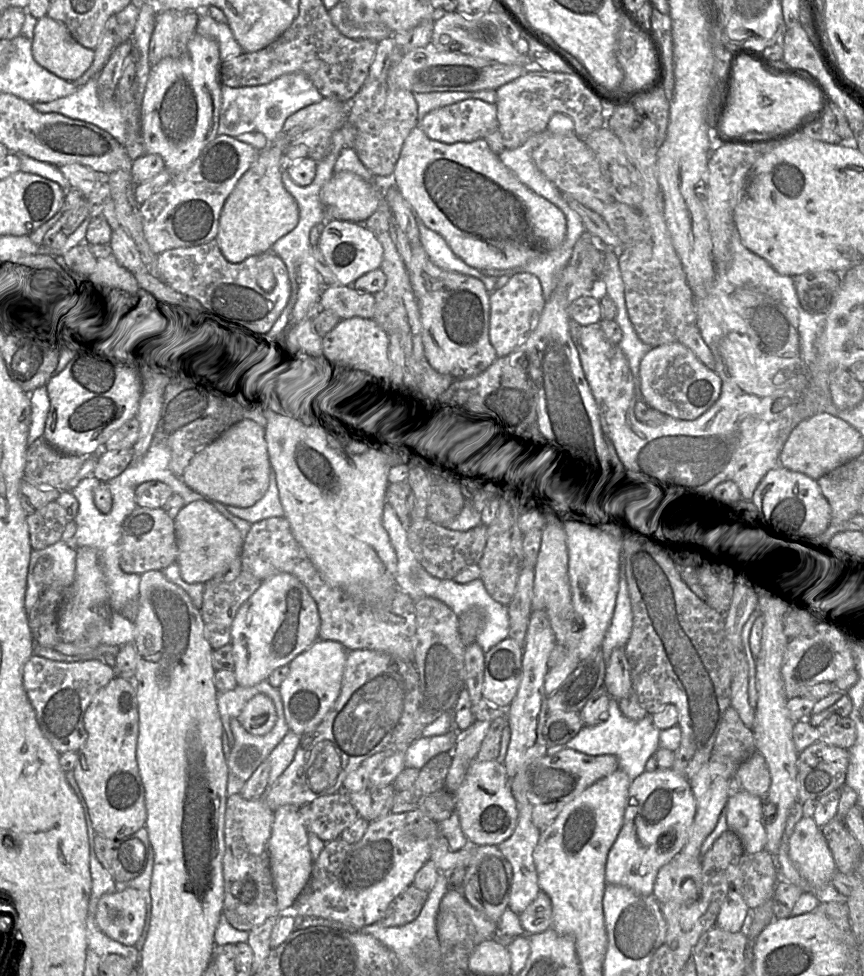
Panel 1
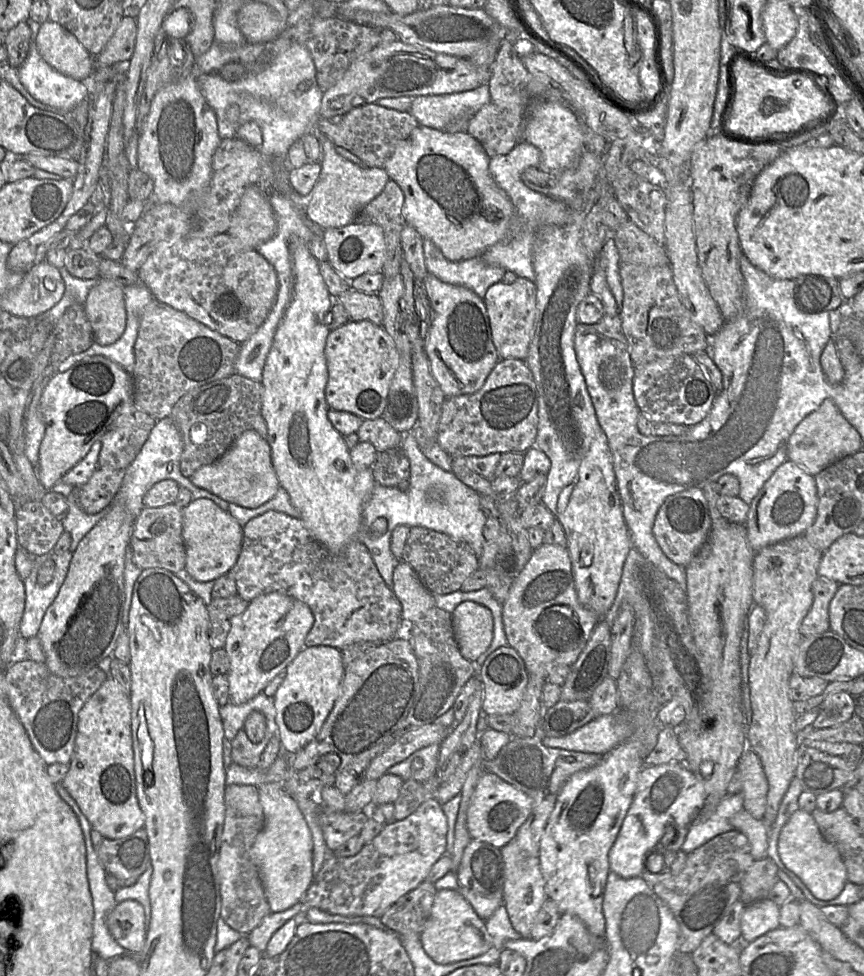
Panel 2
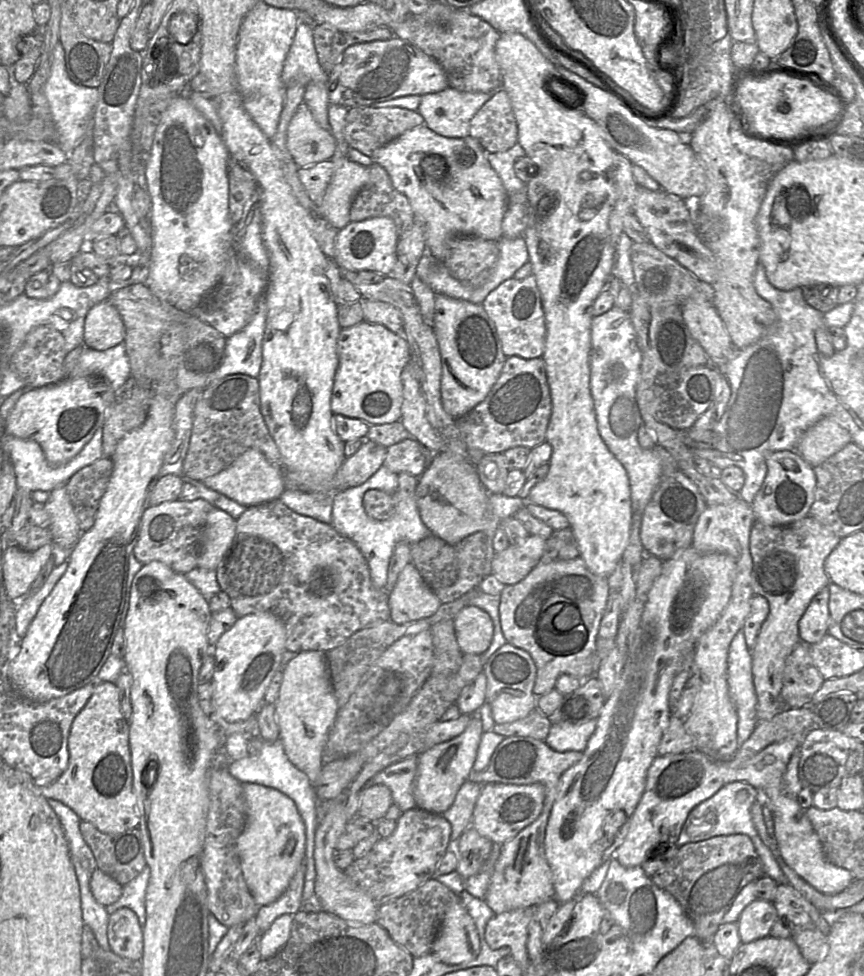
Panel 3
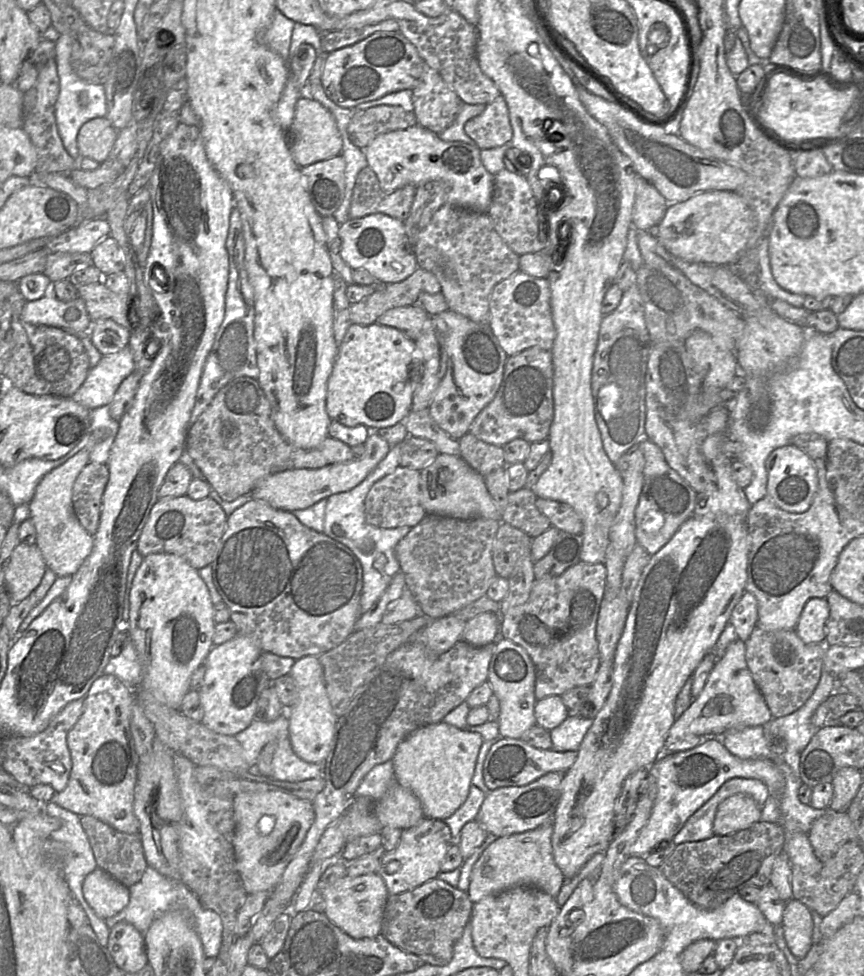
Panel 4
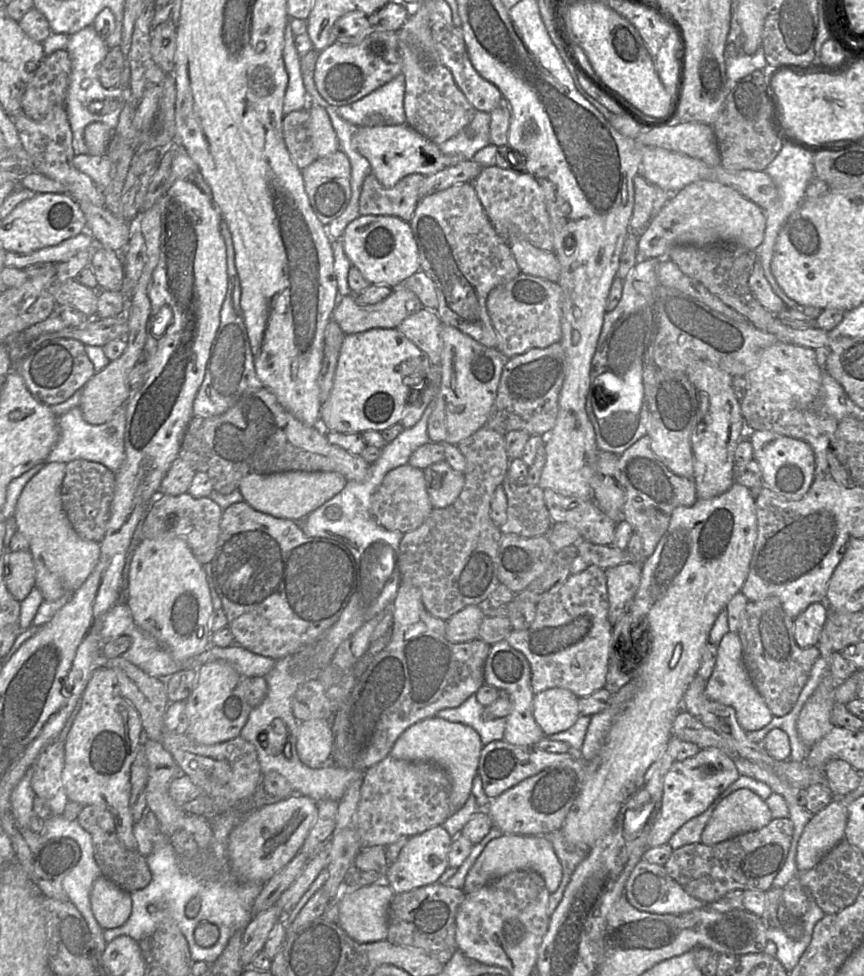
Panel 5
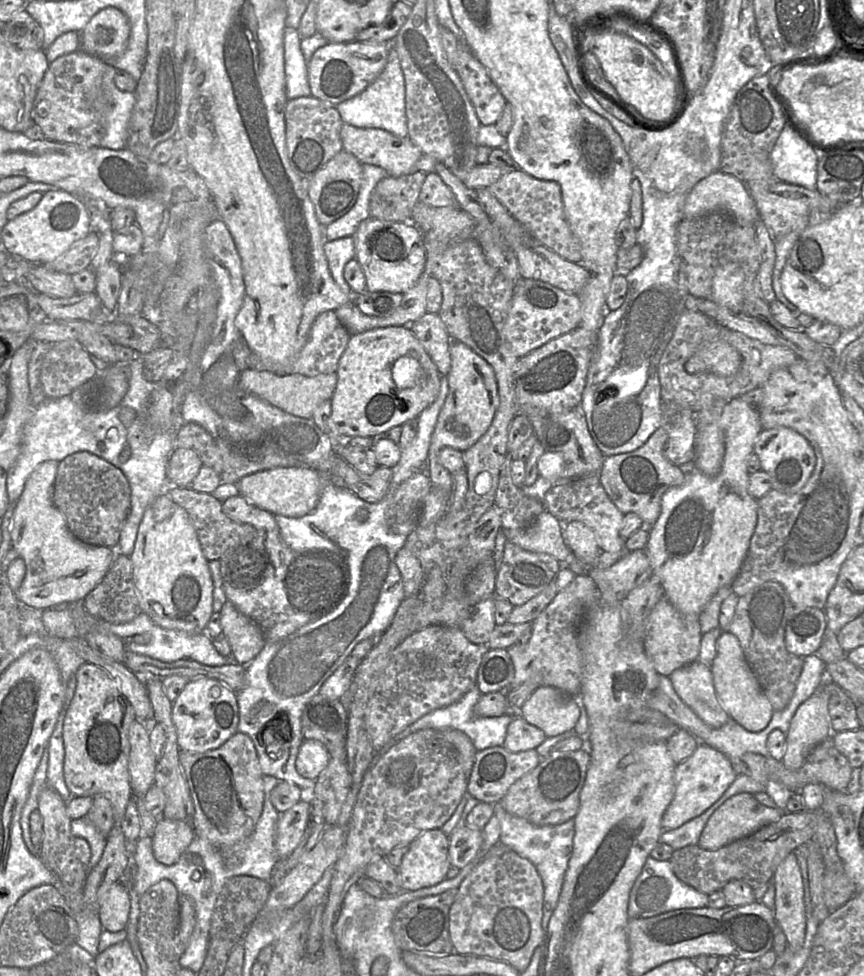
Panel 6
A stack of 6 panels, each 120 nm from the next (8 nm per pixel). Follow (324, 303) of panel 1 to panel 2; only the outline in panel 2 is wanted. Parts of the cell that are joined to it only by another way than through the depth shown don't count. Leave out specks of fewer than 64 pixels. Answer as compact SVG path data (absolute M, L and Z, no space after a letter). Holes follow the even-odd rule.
M351 287L334 300L343 305L350 320L370 320L382 325L383 306L377 293L358 291Z

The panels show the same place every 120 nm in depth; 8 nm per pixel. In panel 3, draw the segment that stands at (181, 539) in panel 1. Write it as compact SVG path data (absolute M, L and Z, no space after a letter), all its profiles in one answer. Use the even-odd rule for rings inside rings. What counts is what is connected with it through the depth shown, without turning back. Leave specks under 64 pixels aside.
M213 507L206 518L197 561L198 568L216 570L236 534L236 520Z

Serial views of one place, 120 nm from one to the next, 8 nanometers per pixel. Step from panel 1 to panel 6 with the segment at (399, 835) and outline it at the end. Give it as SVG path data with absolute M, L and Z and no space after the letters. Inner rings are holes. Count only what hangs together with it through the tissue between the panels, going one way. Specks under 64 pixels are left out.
M441 829L423 832L408 846L397 869L402 891L434 886L446 879L451 867L449 836Z

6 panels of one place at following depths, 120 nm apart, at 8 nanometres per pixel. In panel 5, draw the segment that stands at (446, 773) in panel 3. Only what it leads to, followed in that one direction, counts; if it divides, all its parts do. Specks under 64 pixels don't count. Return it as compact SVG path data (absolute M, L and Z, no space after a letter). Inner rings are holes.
M432 717L404 731L394 743L389 755L398 760L428 762L442 768L448 774L452 784L449 798L452 815L463 807L471 795L483 747L479 734L470 726Z

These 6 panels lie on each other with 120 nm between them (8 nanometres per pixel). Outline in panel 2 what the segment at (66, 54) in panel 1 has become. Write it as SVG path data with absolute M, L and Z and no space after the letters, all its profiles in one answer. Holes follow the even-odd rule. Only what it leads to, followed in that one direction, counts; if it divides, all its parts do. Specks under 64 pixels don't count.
M50 19L40 24L36 45L43 60L61 74L83 81L94 71L94 56L73 34Z

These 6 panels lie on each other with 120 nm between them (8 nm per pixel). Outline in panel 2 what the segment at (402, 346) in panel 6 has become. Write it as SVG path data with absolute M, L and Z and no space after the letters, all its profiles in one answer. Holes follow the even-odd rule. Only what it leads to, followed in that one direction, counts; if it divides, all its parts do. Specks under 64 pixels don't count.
M349 320L329 332L324 354L328 369L325 399L329 409L350 412L363 420L381 417L398 366L397 348L382 325L370 320Z

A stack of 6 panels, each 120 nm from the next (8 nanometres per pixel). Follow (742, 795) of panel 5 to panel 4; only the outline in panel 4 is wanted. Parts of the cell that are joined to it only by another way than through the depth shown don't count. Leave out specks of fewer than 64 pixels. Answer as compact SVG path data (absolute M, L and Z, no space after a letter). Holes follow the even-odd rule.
M735 794L717 808L713 832L717 836L735 834L761 821L762 807L746 794Z

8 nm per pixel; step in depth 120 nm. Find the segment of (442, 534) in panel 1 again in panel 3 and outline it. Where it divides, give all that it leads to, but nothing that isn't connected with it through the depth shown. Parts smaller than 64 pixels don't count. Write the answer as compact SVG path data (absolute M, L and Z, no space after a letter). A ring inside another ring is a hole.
M429 535L410 544L411 563L432 589L448 587L458 577L458 562L454 545L436 535Z

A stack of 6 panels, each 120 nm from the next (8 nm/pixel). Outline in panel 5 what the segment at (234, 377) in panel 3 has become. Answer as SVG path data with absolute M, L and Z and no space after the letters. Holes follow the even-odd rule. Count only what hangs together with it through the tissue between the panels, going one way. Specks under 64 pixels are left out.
M265 387L253 391L246 391L238 401L223 414L211 417L193 417L182 438L179 455L192 465L196 473L205 472L212 481L213 490L222 495L230 494L238 489L241 479L248 474L271 474L285 471L332 471L342 474L348 481L360 482L366 478L370 466L360 455L352 454L338 445L329 443L326 434L322 434L316 428L304 424L293 416L277 401L273 392Z

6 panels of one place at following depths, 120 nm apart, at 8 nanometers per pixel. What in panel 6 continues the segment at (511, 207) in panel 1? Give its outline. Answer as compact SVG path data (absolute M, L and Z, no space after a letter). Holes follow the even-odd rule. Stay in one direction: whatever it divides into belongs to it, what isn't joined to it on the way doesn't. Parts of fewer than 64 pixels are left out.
M343 124L341 129L343 150L354 155L361 164L371 164L384 169L390 176L399 177L413 173L416 162L423 156L422 151L409 138L375 128L359 128Z

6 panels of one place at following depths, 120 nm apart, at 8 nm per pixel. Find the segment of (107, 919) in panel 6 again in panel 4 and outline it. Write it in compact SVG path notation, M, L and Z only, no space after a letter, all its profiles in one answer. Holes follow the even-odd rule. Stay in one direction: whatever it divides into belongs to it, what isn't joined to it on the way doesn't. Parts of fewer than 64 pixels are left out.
M98 867L84 879L82 892L96 915L104 920L117 915L129 903L129 888Z

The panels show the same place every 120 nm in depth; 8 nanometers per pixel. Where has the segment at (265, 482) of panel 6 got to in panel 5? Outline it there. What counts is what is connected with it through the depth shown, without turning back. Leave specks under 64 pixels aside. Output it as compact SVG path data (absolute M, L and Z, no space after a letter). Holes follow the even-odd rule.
M285 471L271 474L248 474L239 484L244 501L257 511L272 516L299 520L307 517L327 500L338 494L348 480L332 471Z

